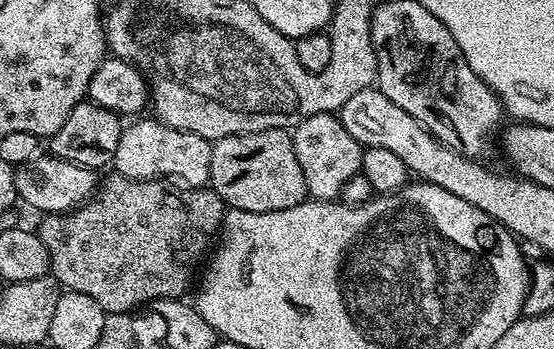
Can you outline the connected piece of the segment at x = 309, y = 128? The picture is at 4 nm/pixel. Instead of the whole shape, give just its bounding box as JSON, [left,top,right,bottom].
[290,112,364,201]

